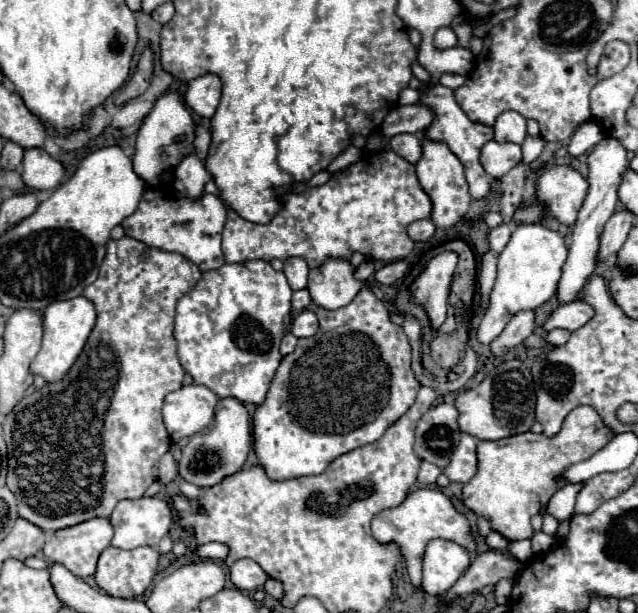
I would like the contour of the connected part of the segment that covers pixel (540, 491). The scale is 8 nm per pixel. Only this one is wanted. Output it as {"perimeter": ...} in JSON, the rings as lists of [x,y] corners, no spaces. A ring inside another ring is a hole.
{"perimeter":[[[590,406],[574,408],[556,436],[534,432],[514,434],[496,442],[478,442],[478,472],[464,484],[462,500],[478,516],[486,516],[494,530],[508,540],[524,540],[534,534],[530,518],[540,512],[550,496],[566,484],[562,474],[572,464],[588,460],[612,440],[614,432]]]}

